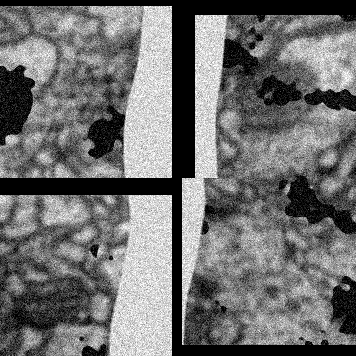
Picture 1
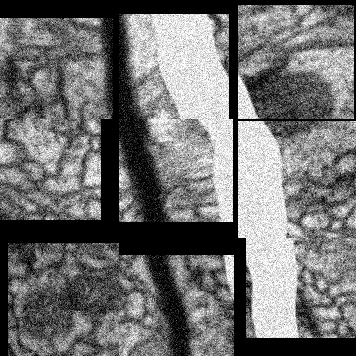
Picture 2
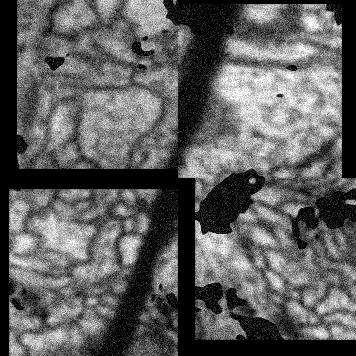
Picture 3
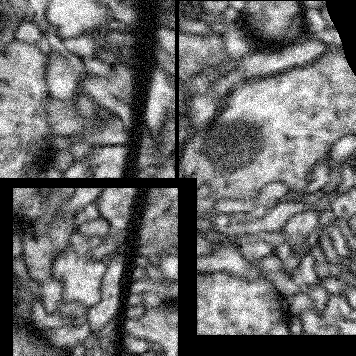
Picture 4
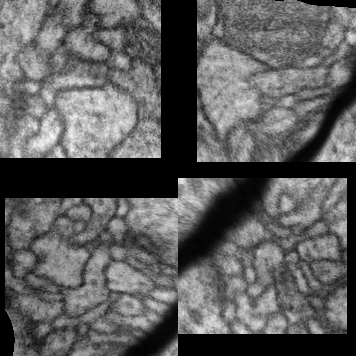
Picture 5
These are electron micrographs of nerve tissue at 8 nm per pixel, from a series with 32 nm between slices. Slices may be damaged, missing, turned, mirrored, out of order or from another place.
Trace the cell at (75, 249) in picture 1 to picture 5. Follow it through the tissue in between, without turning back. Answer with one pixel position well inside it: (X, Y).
(127, 304)

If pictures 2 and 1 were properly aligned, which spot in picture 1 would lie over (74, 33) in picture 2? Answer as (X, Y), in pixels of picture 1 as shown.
(9, 18)

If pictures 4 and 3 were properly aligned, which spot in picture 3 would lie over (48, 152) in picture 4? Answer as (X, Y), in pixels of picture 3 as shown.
(28, 100)

